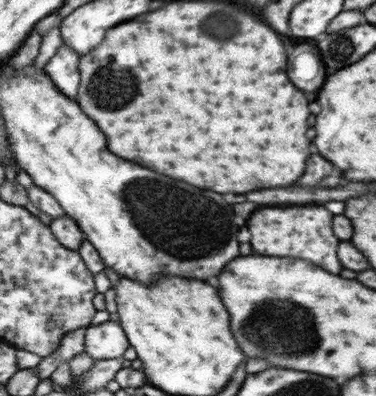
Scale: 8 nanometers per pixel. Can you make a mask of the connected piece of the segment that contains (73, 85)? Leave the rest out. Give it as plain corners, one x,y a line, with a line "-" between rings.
65,44
44,68
47,76
55,82
55,86
59,88
60,92
69,96
71,100
79,98
79,88
82,84
80,59
80,54

